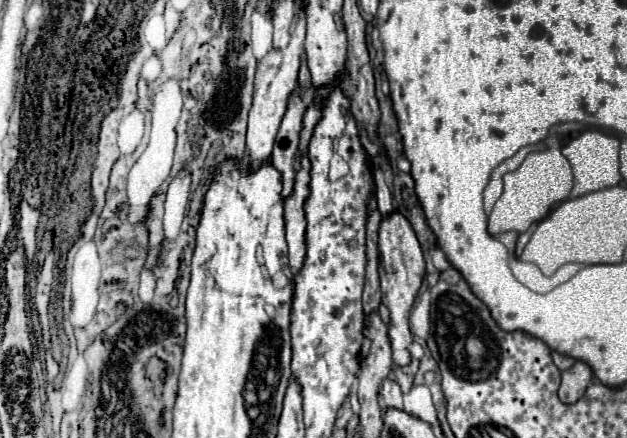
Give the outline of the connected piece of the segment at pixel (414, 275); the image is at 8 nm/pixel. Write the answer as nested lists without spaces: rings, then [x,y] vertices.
[[[392,213],[388,219],[380,223],[380,283],[382,283],[382,303],[390,309],[390,323],[388,323],[388,339],[392,347],[392,361],[396,367],[404,367],[410,363],[410,343],[412,333],[408,327],[408,315],[418,295],[418,289],[424,279],[424,257],[420,243],[408,223],[408,219],[400,213]]]

